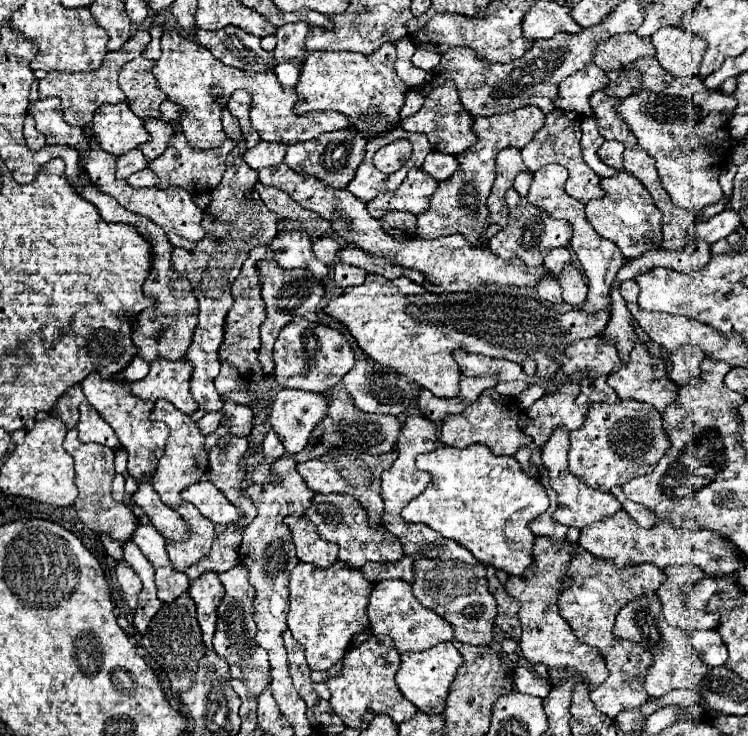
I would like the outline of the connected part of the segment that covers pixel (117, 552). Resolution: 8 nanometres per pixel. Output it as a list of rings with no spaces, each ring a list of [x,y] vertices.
[[[100,536],[102,538],[102,544],[104,544],[104,548],[106,548],[106,552],[112,556],[112,558],[116,558],[116,560],[122,560],[122,544],[118,542],[118,540],[112,540],[112,538],[108,538],[108,536]]]

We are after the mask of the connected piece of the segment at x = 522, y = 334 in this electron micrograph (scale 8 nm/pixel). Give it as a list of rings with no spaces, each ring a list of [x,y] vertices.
[[[368,274],[360,286],[330,300],[324,306],[324,314],[342,322],[356,338],[358,348],[374,362],[404,374],[410,382],[420,384],[440,398],[458,394],[460,368],[452,358],[452,350],[456,348],[488,354],[492,358],[506,358],[518,364],[532,358],[536,360],[536,376],[540,380],[516,397],[521,410],[529,409],[542,397],[546,384],[558,372],[558,364],[552,362],[550,356],[562,354],[574,340],[598,336],[610,320],[608,310],[602,310],[600,314],[570,310],[564,314],[554,306],[508,294],[462,292],[436,296],[406,278],[390,282],[376,274]]]

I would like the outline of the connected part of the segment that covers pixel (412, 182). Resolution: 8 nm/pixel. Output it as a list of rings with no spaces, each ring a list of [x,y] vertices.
[[[412,168],[396,192],[378,194],[368,204],[368,212],[376,220],[380,220],[390,210],[400,210],[410,214],[426,212],[430,204],[430,196],[434,194],[436,186],[438,182],[432,176],[428,176],[426,172],[420,172],[418,168]]]

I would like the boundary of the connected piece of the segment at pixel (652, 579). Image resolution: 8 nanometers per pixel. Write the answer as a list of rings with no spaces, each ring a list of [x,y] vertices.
[[[580,548],[580,552],[570,562],[572,572],[572,586],[560,592],[558,606],[560,616],[570,624],[576,638],[586,646],[596,646],[608,660],[608,684],[600,684],[598,688],[590,690],[590,700],[594,706],[606,714],[608,718],[614,718],[618,712],[626,708],[638,708],[640,704],[648,702],[648,694],[644,692],[644,676],[648,674],[648,668],[652,664],[652,654],[646,648],[634,648],[632,642],[624,642],[618,636],[612,634],[616,614],[620,608],[624,608],[630,600],[654,594],[662,582],[664,582],[664,570],[652,566],[652,564],[640,564],[640,566],[626,566],[624,570],[616,570],[612,562],[600,560]]]

